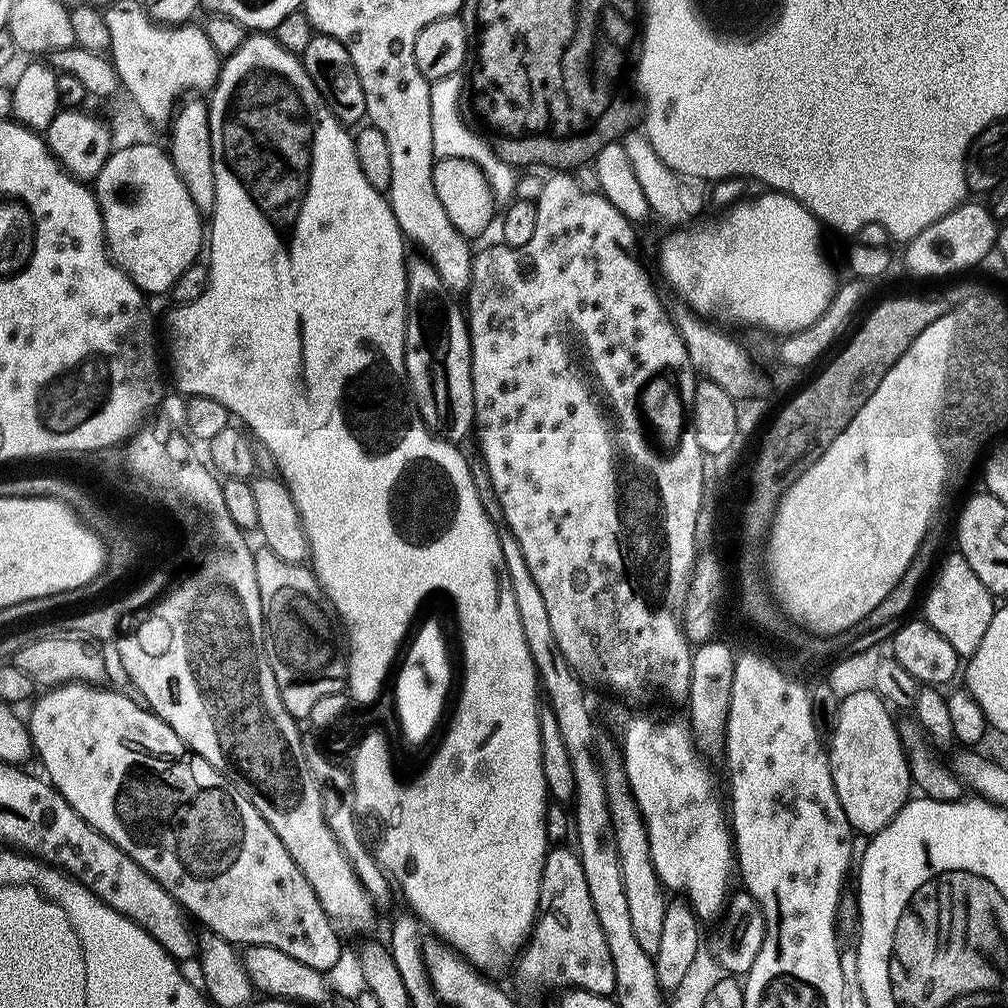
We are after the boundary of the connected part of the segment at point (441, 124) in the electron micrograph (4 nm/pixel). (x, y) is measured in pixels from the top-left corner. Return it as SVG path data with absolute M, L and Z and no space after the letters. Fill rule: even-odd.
M459 75L447 76L431 81L430 84L430 126L434 130L434 150L437 157L449 156L450 158L468 159L476 163L485 174L488 184L492 190L492 195L496 198L501 196L511 197L512 191L516 188L517 173L514 168L502 162L494 156L487 139L483 140L470 125L464 121L462 110L462 93L465 91L466 84ZM460 91L461 96L460 96ZM461 98L461 104L460 104Z

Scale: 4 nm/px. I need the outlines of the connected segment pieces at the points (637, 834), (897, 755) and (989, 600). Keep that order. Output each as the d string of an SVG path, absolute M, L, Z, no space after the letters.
M623 767L608 768L606 772L608 786L608 805L612 815L612 825L616 828L618 854L622 858L622 878L626 886L626 902L630 906L630 918L634 925L634 934L642 950L656 953L661 941L663 912L666 905L666 892L656 876L650 858L648 831L644 825L644 816L632 796L632 789L625 779Z
M868 689L850 694L841 699L837 728L830 732L828 757L834 786L838 790L838 802L842 802L842 810L846 810L846 818L852 823L853 829L859 835L861 832L864 838L871 838L882 831L904 809L904 805L908 803L914 792L907 756L903 752L902 742L896 729L897 721L888 710L890 711L890 708L885 697L875 691Z
M959 554L945 558L944 565L941 566L932 589L930 588L931 584L927 589L928 597L927 592L923 597L923 619L934 626L934 630L938 630L938 634L942 634L942 638L946 638L950 646L954 646L961 658L973 656L982 646L982 638L985 637L986 630L990 630L990 622L998 607L992 593L988 591L982 578L978 578L978 574L970 570L970 562L966 562L966 558Z

